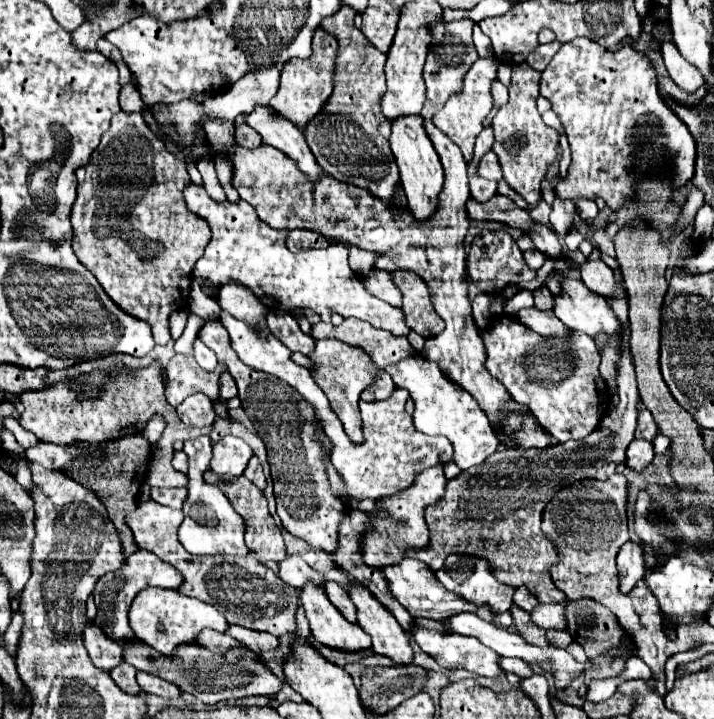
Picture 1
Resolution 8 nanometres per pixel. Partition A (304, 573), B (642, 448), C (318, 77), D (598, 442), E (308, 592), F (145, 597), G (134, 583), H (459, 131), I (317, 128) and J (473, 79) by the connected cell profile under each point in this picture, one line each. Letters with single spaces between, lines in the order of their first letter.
A
B
C
D
E
F
G
H J
I

